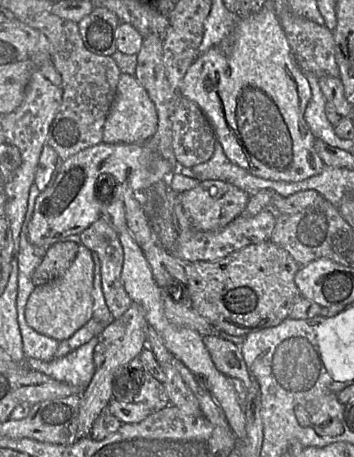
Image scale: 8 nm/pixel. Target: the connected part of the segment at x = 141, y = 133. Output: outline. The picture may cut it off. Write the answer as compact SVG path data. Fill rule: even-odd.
M121 74L115 96L103 127L102 143L145 143L154 135L157 130L157 126L157 111L146 90L139 84L133 75Z

